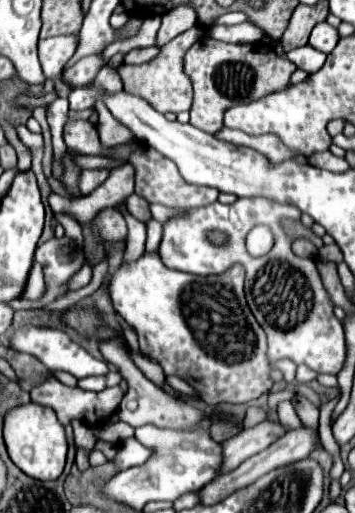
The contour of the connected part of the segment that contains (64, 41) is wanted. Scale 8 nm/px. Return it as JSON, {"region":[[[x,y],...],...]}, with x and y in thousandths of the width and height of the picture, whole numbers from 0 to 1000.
{"region":[[[177,68],[110,78],[113,123],[135,154],[149,156],[163,189],[192,191],[200,172],[166,154],[175,131],[220,92],[217,70]]]}

